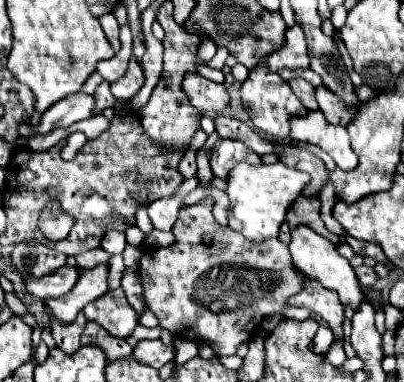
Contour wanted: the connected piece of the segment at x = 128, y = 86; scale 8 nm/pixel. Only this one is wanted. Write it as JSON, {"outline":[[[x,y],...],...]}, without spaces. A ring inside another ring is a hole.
{"outline":[[[131,56],[127,72],[119,80],[111,82],[111,92],[113,92],[113,96],[117,100],[131,100],[139,92],[139,88],[143,86],[143,82],[145,82],[143,70],[141,70],[137,58]]]}

